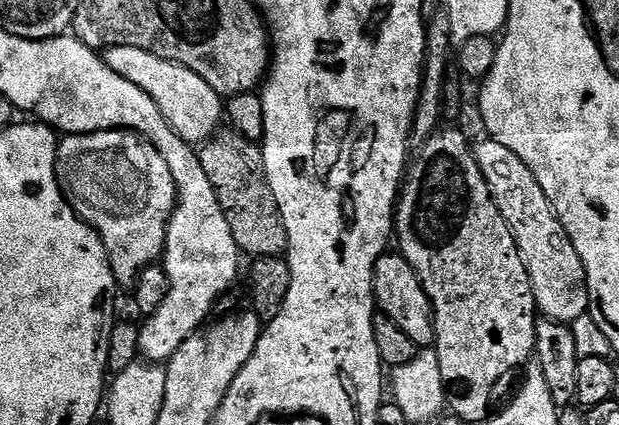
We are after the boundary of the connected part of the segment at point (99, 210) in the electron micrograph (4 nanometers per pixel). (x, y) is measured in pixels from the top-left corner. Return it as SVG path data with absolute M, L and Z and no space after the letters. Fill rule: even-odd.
M102 130L96 134L69 134L55 147L55 175L57 176L57 184L65 196L65 200L73 207L78 218L84 218L101 236L103 247L109 256L109 264L113 268L113 276L116 283L120 287L134 287L135 282L139 278L139 273L146 266L154 266L162 259L163 239L167 237L167 221L171 219L171 213L175 211L175 199L177 195L175 193L175 185L173 184L173 172L169 172L169 164L165 164L161 152L157 152L157 148L153 148L151 142L140 136L140 134L136 134L134 130Z

